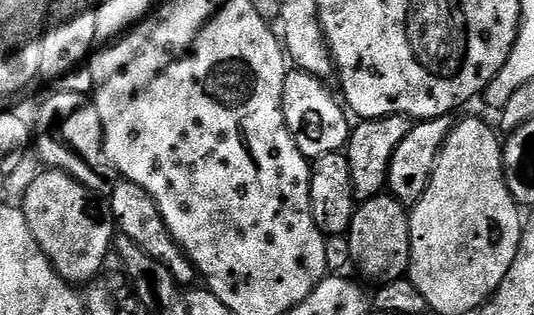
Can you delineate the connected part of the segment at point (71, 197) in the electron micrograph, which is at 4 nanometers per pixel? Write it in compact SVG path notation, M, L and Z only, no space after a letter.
M41 170L38 181L26 189L22 210L34 241L42 249L52 268L63 279L73 285L88 285L104 267L104 258L113 250L118 228L106 213L95 203L93 192L89 191L65 171Z

